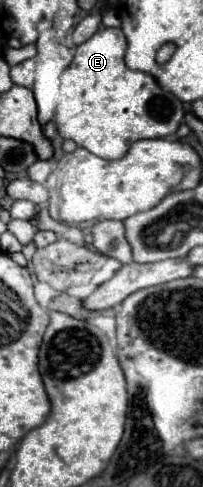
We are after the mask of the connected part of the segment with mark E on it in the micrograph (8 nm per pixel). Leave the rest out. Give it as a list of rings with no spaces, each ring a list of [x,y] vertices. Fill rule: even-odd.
[[[102,28],[90,40],[76,46],[72,64],[64,70],[64,74],[60,74],[62,75],[60,102],[58,102],[58,110],[54,110],[56,118],[52,116],[52,120],[56,122],[58,134],[64,140],[74,140],[76,146],[104,160],[120,160],[122,156],[126,156],[134,140],[166,138],[168,134],[174,134],[186,114],[184,104],[174,94],[162,90],[150,74],[126,68],[124,50],[126,50],[126,38],[120,28]]]

